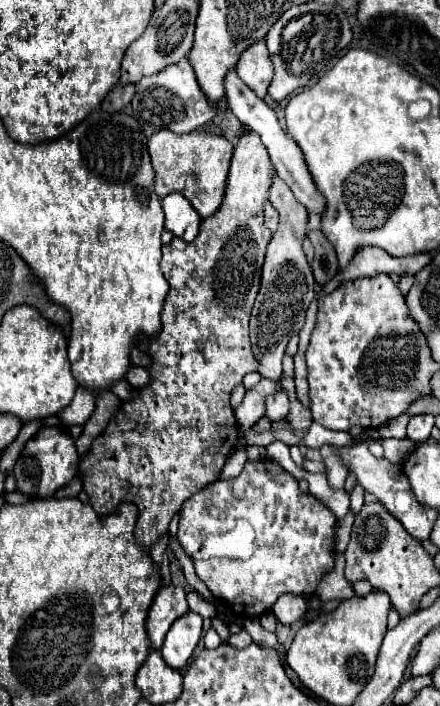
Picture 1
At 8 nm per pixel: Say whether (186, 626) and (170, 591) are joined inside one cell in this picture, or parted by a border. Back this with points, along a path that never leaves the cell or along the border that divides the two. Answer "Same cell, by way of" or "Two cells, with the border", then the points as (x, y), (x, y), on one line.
Two cells, with the border (159, 650), (164, 643), (164, 638), (170, 626), (189, 611)

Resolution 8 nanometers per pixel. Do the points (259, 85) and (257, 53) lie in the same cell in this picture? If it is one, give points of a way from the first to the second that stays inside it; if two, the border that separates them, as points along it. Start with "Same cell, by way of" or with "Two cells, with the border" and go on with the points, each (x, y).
Same cell, by way of (259, 74)

